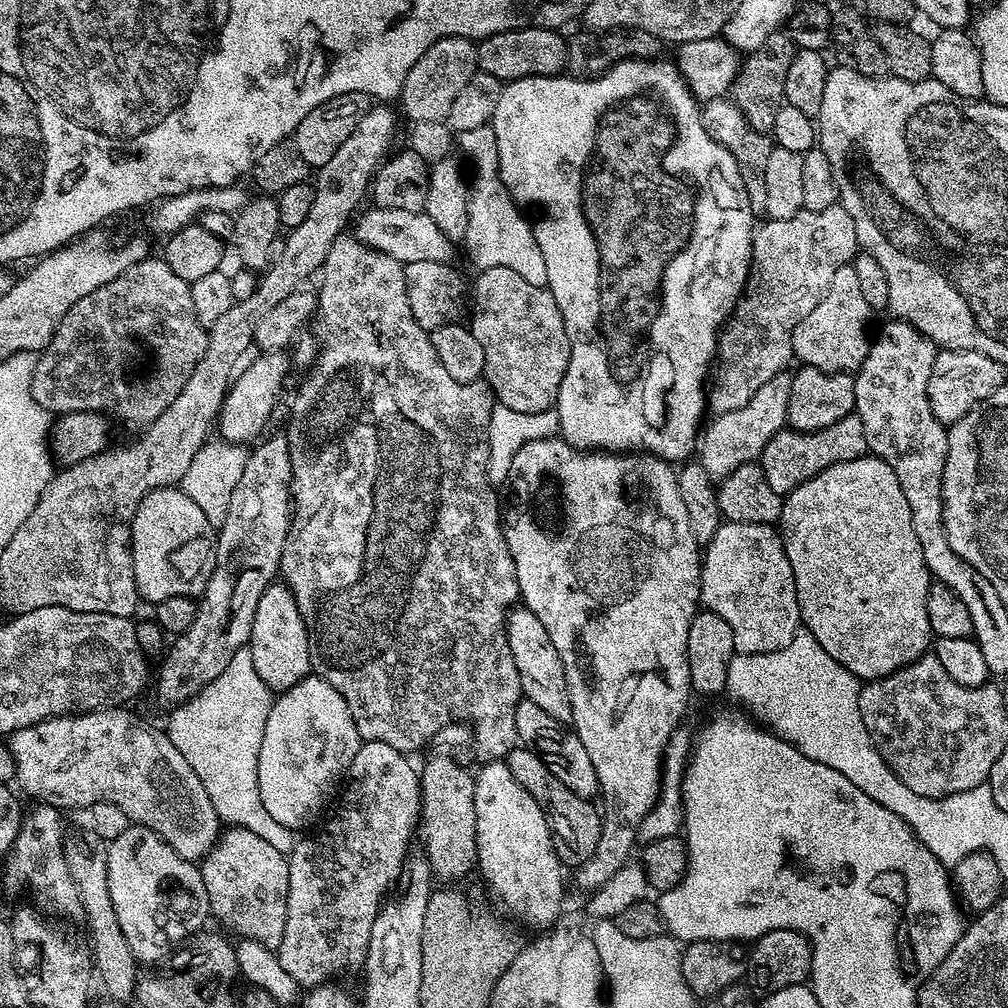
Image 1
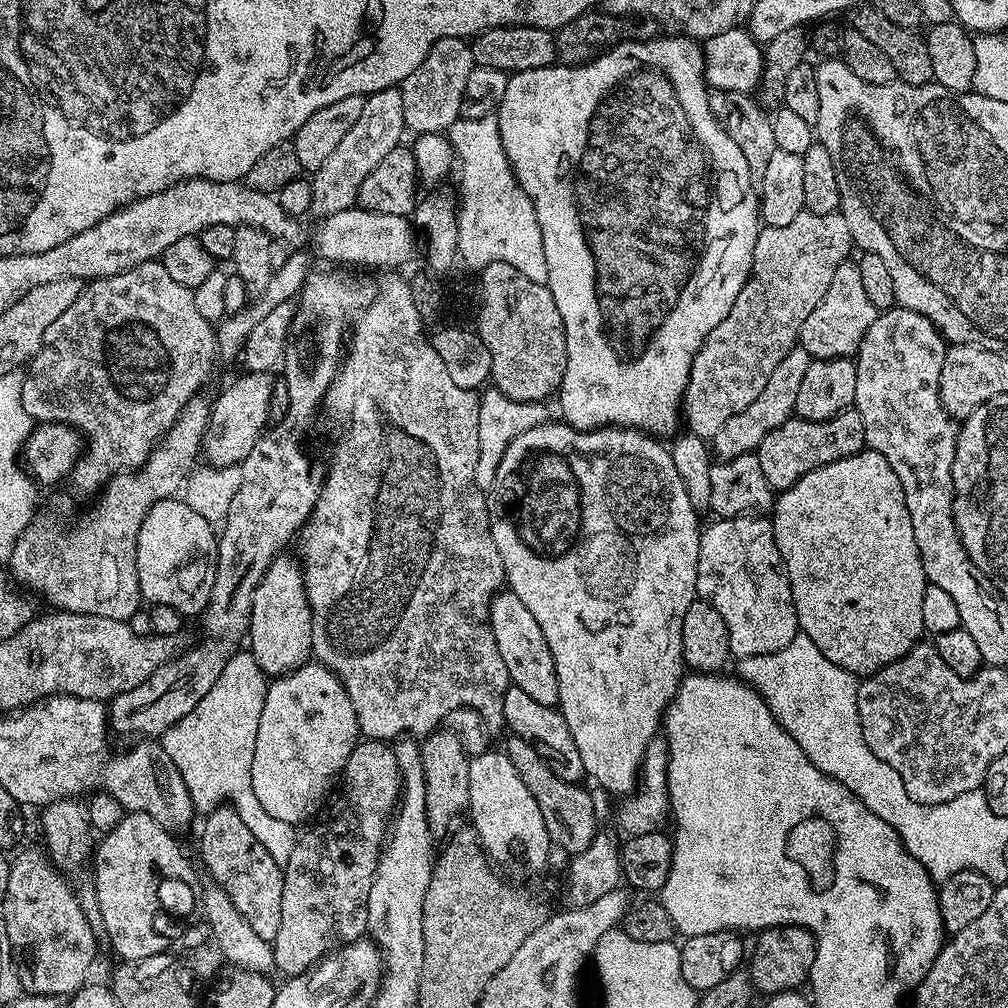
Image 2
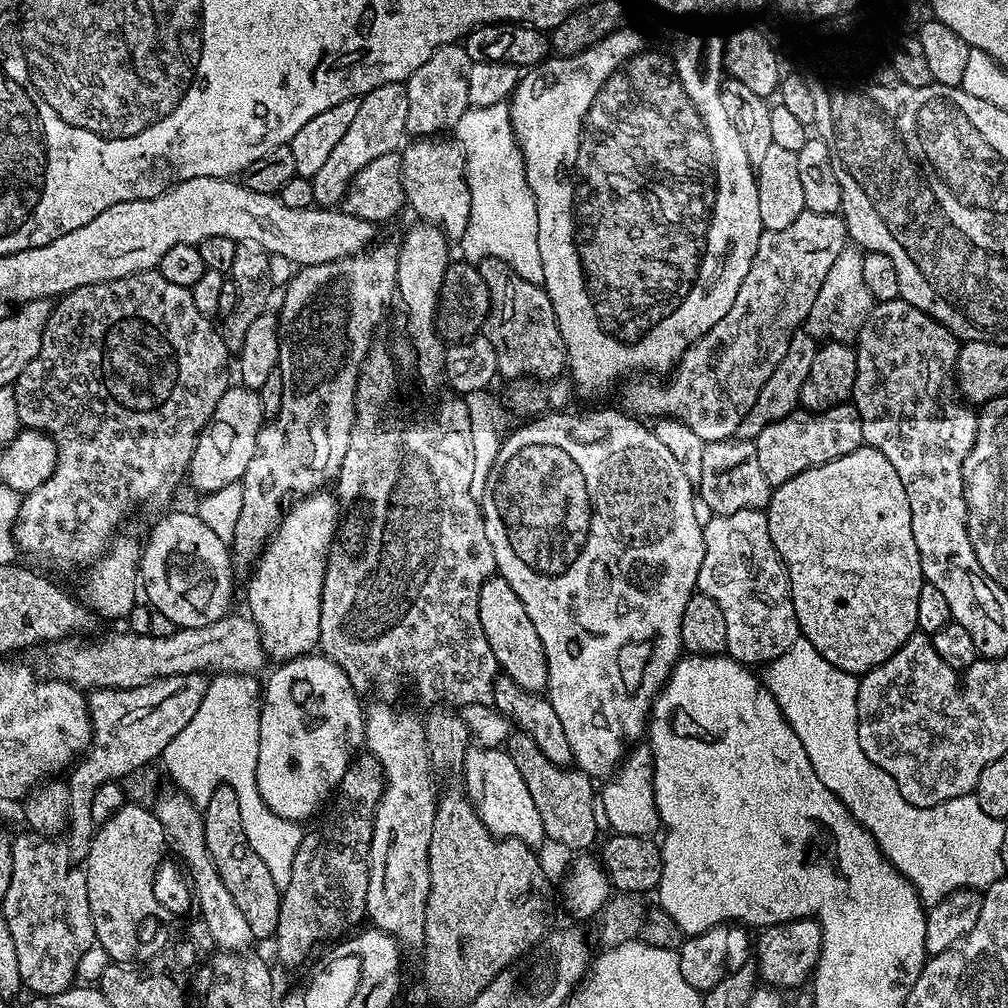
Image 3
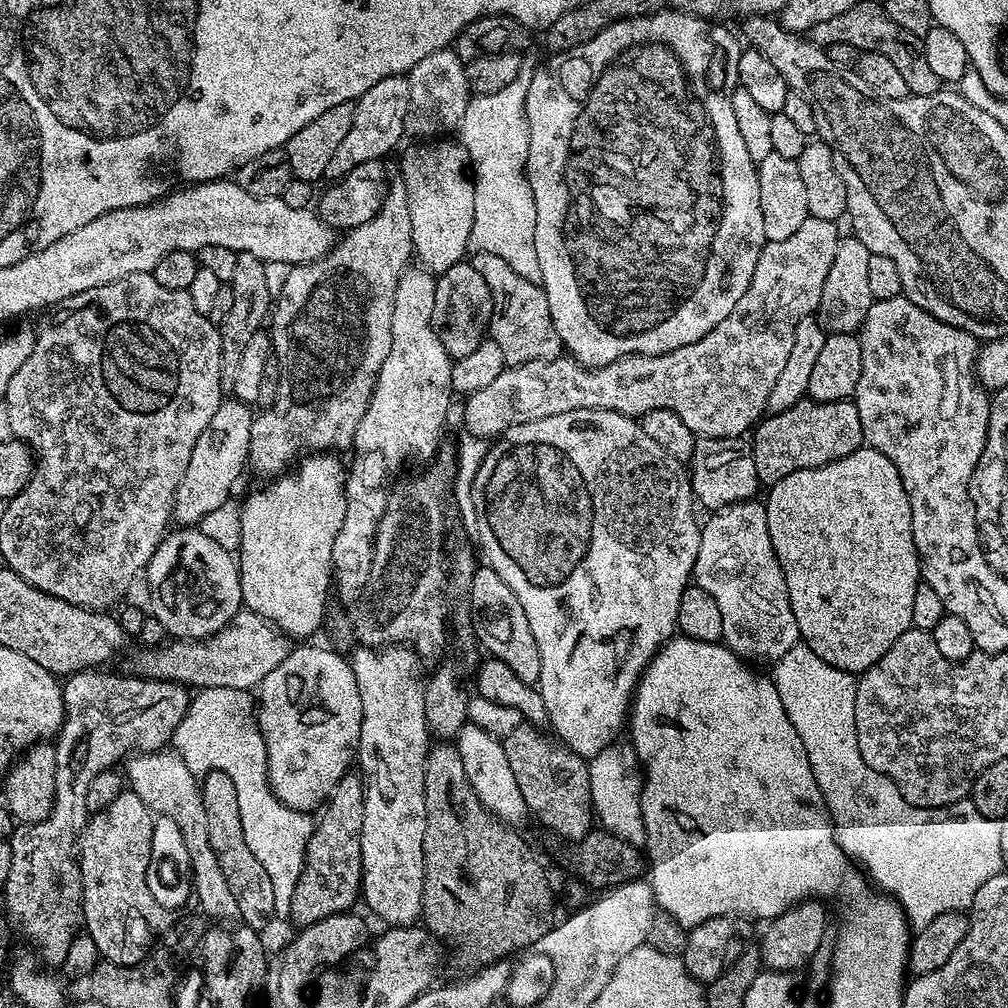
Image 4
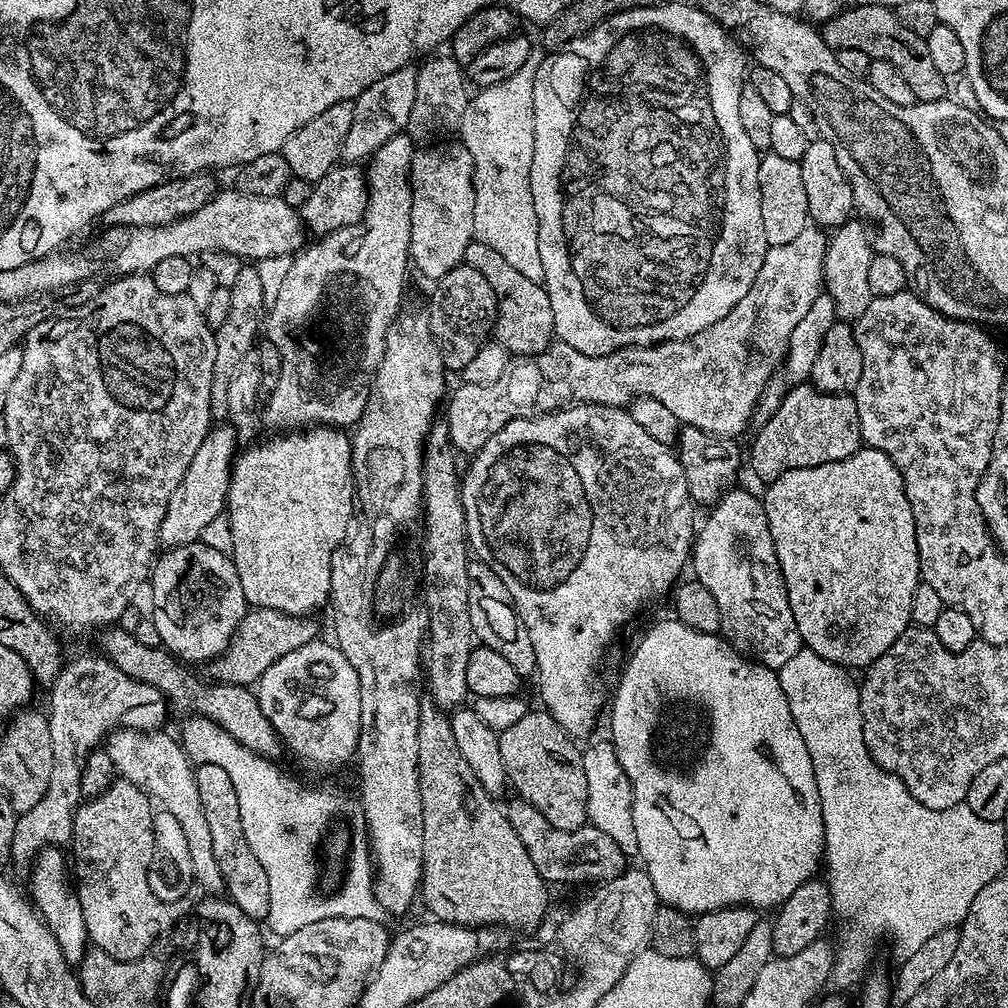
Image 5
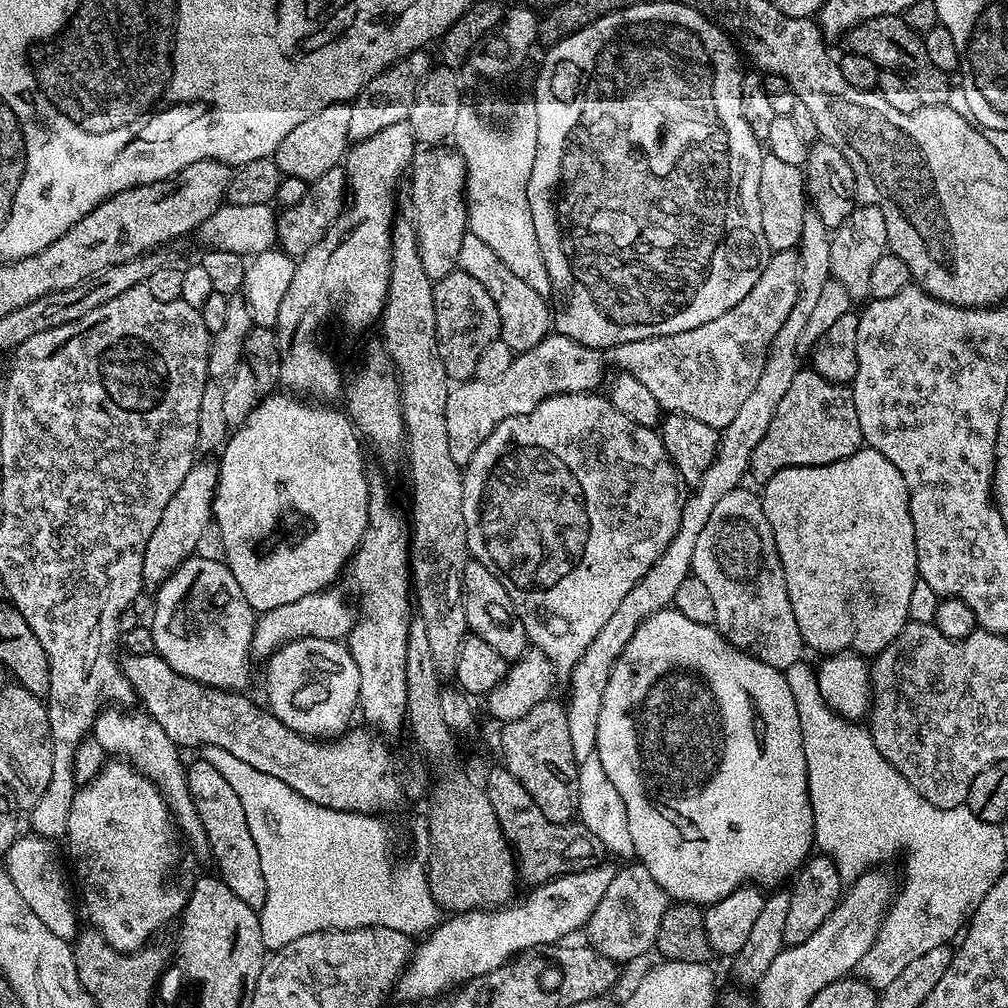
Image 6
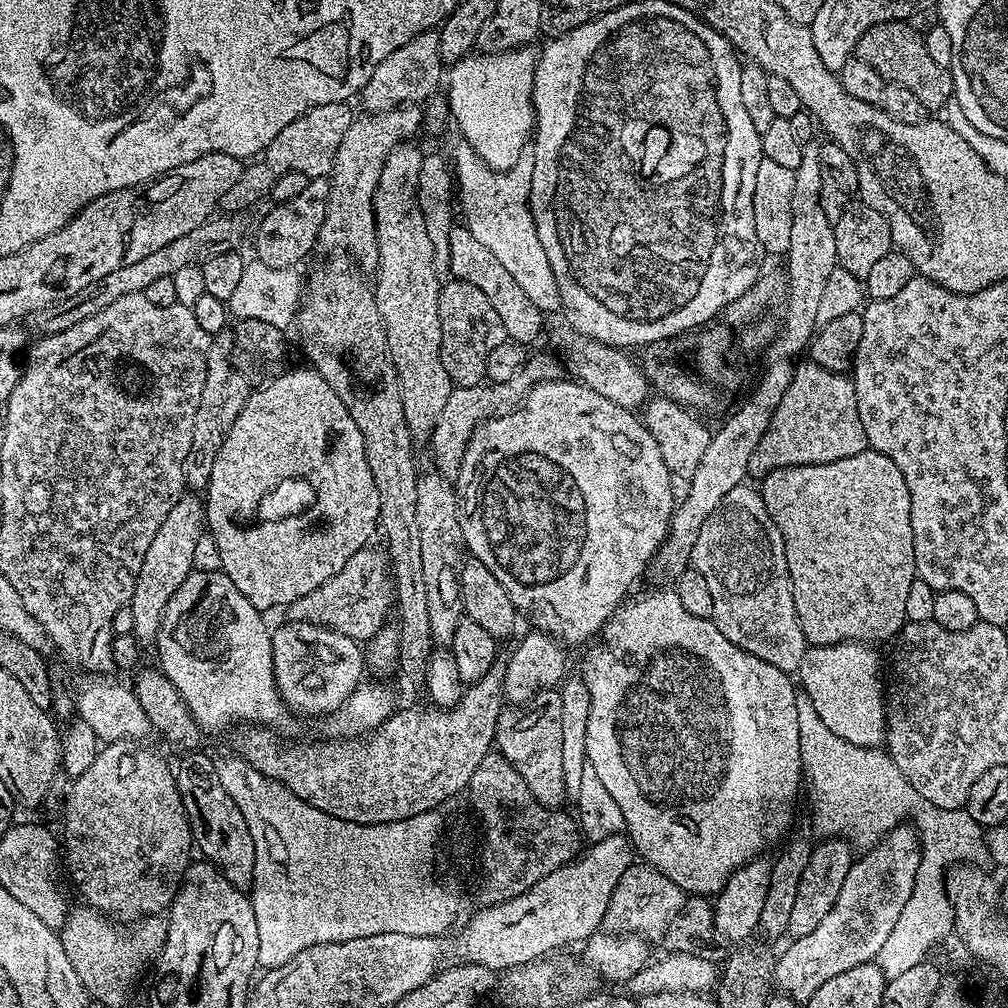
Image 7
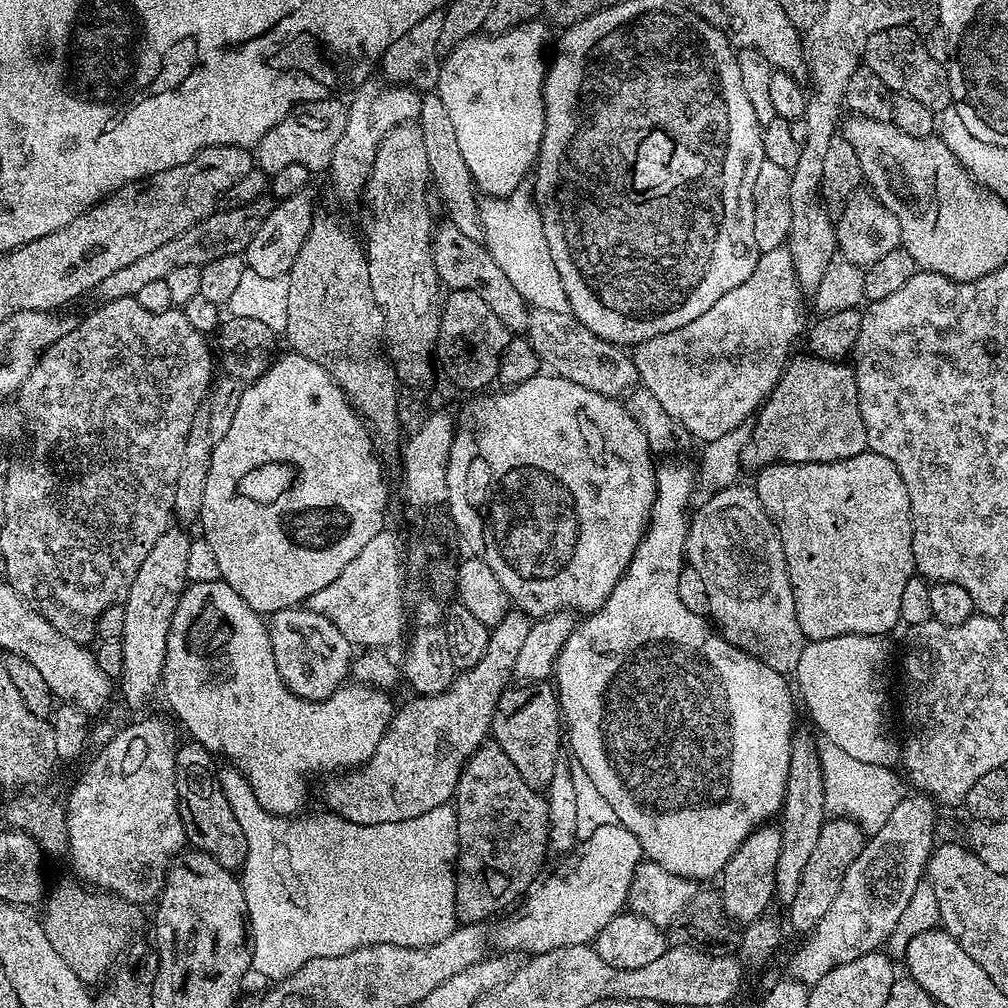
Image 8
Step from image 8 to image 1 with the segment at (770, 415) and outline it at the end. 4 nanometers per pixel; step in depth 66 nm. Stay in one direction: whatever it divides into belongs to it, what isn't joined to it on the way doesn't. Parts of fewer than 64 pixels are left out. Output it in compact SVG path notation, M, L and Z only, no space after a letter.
M853 414L838 418L834 426L826 426L813 432L797 432L796 429L786 426L781 432L776 432L770 442L766 442L758 463L766 474L766 482L770 482L770 487L785 497L798 486L802 486L802 482L822 474L822 470L838 462L850 462L866 455L869 455L866 429L862 426L862 418Z

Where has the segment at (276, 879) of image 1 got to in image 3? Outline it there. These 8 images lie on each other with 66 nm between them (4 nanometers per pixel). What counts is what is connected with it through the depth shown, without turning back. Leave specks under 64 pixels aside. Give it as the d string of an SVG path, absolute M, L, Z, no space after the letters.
M217 783L216 788L207 796L202 804L204 813L204 829L206 830L206 850L210 850L210 858L214 866L218 866L218 874L222 874L222 882L226 882L226 890L234 898L238 910L242 910L246 922L250 925L250 934L257 941L275 937L278 926L278 910L282 890L270 875L266 862L254 854L254 846L246 838L246 830L242 830L242 810L238 810L238 794L228 784Z

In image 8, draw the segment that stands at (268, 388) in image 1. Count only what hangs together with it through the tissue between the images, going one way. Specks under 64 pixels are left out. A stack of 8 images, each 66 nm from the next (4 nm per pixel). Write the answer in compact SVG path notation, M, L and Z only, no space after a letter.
M169 527L167 532L154 542L154 550L146 554L142 567L130 586L130 594L126 594L123 606L126 619L123 623L122 664L124 674L118 684L118 692L130 707L136 708L144 704L152 695L157 695L164 678L166 662L166 638L170 634L170 622L174 618L174 610L178 610L178 602L190 581L186 574L186 561L193 542L179 527Z

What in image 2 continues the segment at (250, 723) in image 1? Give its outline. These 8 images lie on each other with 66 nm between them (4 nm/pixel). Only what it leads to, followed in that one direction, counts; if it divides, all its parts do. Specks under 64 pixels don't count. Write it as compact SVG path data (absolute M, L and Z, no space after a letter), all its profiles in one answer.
M251 651L233 652L218 682L210 686L210 694L206 694L206 698L186 714L186 718L164 732L162 743L190 790L193 807L211 810L225 802L231 804L238 810L242 822L246 822L250 834L270 850L270 858L283 866L298 839L297 829L266 814L266 810L262 810L262 802L254 798L254 786L250 782L254 738L258 738L258 718L266 702L268 686L269 681Z

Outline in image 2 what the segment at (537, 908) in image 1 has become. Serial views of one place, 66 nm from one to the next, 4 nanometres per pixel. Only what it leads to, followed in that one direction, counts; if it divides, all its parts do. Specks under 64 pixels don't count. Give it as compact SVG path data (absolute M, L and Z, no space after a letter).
M489 750L473 756L469 759L468 769L470 798L467 815L472 816L470 827L481 848L496 862L506 859L512 848L517 848L530 871L542 871L548 864L554 841L546 830L538 802L534 802L534 794L530 794L530 786L518 778L518 770L514 770L514 762L510 762L507 751Z

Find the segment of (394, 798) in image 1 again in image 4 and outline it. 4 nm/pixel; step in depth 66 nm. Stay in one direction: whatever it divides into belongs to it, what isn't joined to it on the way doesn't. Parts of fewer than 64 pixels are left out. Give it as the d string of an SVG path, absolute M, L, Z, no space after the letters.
M346 775L336 783L336 788L326 801L326 807L319 813L320 820L318 816L315 821L312 836L304 851L304 869L294 886L287 911L296 926L307 926L322 918L338 916L349 911L355 900L361 899L360 816L364 813L364 784L361 777L356 776Z

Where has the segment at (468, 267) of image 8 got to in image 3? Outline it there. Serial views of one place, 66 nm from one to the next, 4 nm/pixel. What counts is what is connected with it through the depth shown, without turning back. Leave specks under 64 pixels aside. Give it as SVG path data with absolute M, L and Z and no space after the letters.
M486 258L478 265L482 278L490 290L490 310L488 320L484 323L482 332L488 337L490 346L494 346L494 354L498 358L498 373L505 376L505 381L522 380L531 378L541 382L551 382L565 371L568 355L562 342L562 334L558 330L558 322L554 314L554 306L550 302L547 292L543 287L534 282L526 282L506 262L498 258Z

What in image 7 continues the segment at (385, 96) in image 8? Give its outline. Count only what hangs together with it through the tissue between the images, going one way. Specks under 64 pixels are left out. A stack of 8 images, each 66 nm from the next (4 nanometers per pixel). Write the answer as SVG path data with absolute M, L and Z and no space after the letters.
M419 103L399 104L385 112L357 115L352 121L338 154L334 154L334 166L330 173L328 190L328 216L324 219L323 231L332 232L332 240L341 244L343 251L361 269L375 269L378 262L378 238L376 237L376 219L374 218L374 194L378 190L378 178L390 150L399 144L411 141L412 135L422 128L422 108Z

